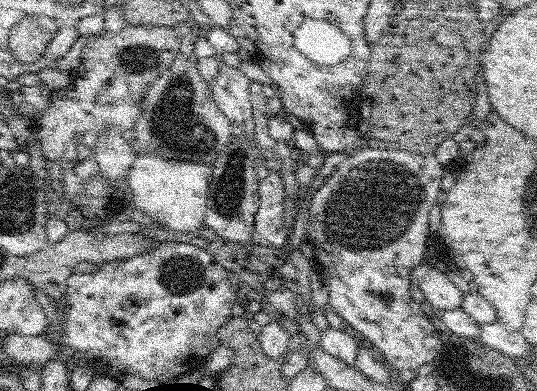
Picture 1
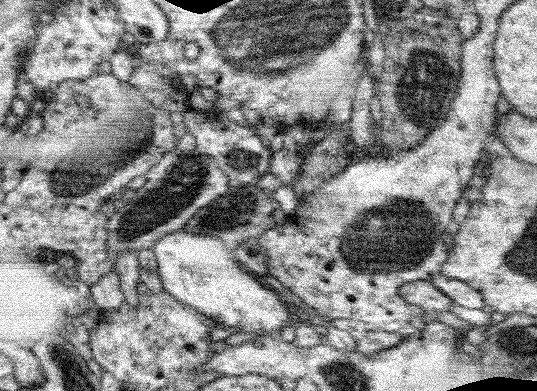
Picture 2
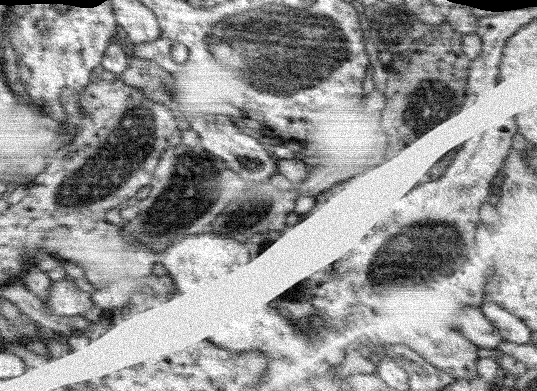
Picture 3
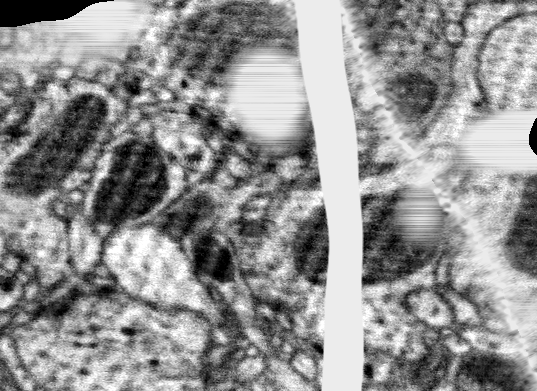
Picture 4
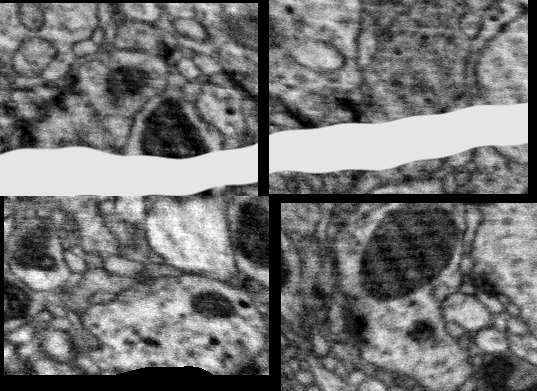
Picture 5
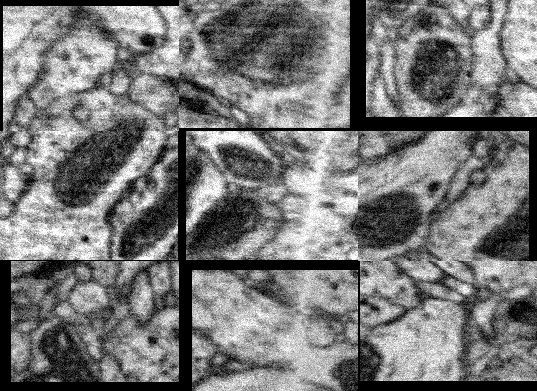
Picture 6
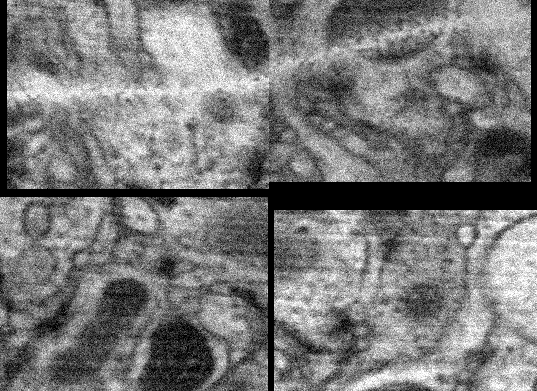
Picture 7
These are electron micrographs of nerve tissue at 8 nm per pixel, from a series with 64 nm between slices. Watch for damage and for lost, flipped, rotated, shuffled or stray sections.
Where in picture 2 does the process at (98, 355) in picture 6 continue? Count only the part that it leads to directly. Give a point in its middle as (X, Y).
(74, 329)

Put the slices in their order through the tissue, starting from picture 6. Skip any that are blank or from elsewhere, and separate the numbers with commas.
6, 2, 3, 4, 7, 5, 1

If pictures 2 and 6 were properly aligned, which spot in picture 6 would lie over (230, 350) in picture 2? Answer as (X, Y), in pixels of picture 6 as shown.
(242, 372)

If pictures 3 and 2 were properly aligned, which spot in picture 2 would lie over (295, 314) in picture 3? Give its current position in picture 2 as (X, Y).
(260, 279)

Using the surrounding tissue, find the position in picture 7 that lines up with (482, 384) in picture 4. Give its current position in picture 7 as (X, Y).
(504, 155)

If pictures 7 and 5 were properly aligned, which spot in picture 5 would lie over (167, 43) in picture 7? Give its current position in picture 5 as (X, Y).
(177, 248)

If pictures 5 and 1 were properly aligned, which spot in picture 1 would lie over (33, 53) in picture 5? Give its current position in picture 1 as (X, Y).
(36, 28)

